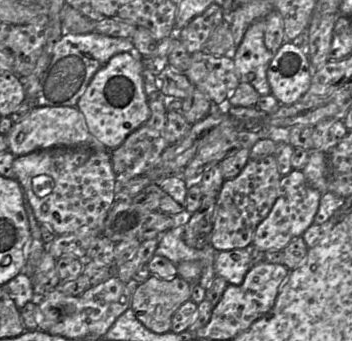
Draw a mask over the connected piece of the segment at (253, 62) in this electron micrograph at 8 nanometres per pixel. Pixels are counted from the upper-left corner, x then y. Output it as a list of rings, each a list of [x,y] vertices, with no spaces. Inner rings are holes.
[[[266,19],[254,21],[246,30],[238,47],[232,52],[240,82],[249,83],[260,96],[271,94],[267,69],[274,53],[264,44]]]

